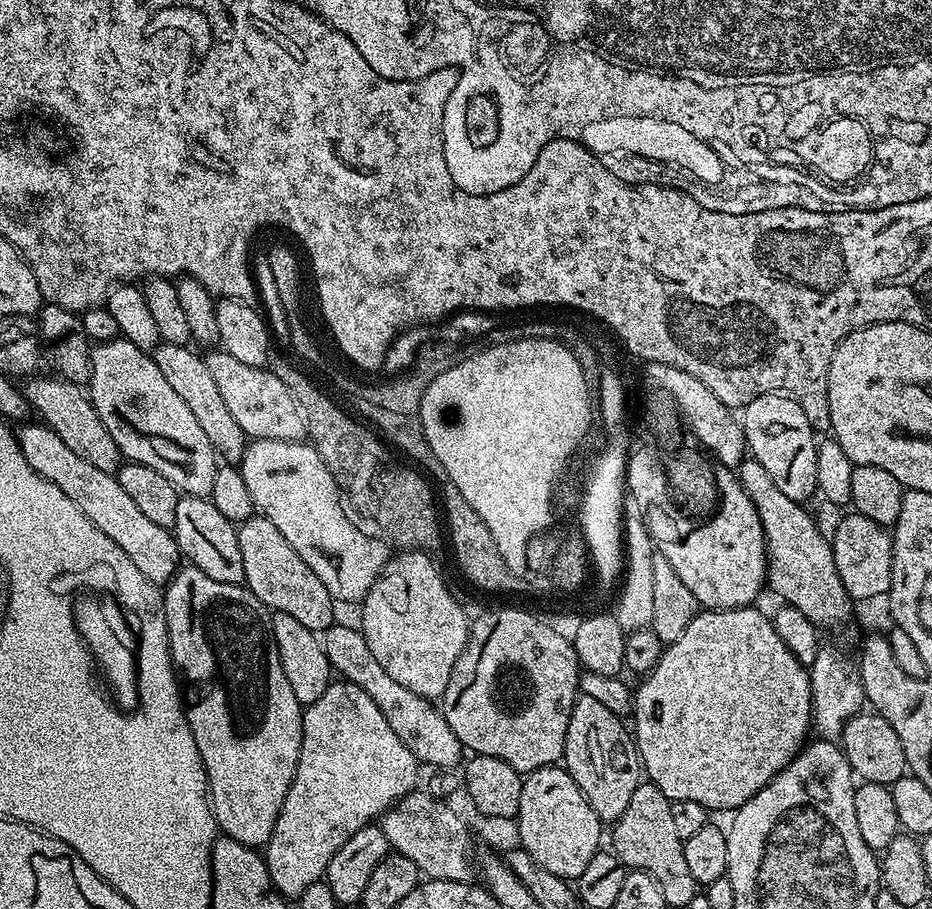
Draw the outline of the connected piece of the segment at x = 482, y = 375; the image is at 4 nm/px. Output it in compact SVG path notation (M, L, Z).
M534 339L483 349L472 358L458 362L458 366L450 366L446 374L438 374L438 378L431 380L422 394L418 419L426 434L426 442L430 442L430 450L434 450L434 458L442 462L446 474L454 477L462 498L466 498L466 502L474 506L474 514L478 514L478 518L486 522L486 530L490 530L490 538L494 538L498 546L498 554L502 554L502 562L506 562L511 572L520 574L528 568L528 545L536 535L549 527L548 519L552 516L552 487L556 484L556 472L562 471L564 463L571 458L572 451L576 452L581 447L584 441L583 435L591 425L594 404L591 399L588 401L588 381L590 381L589 377L584 374L578 356L566 345L557 340Z

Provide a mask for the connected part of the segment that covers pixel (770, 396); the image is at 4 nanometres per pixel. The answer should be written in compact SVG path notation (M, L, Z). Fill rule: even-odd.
M767 392L742 409L742 423L744 425L744 442L751 459L762 465L766 474L774 478L774 486L786 494L786 498L794 498L801 502L808 502L813 495L817 495L816 486L816 448L817 433L812 431L810 422L798 406L798 402L783 392Z

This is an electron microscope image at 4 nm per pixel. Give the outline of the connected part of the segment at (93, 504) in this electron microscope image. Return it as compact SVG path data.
M21 423L16 432L16 440L26 462L30 462L42 478L54 482L54 486L58 486L58 490L62 490L62 494L66 494L66 498L70 498L70 502L74 502L74 506L78 506L78 510L82 510L82 514L86 514L86 518L90 518L90 522L94 522L94 526L114 542L114 546L119 546L126 553L126 558L130 558L130 562L150 578L150 582L158 586L167 585L182 564L175 535L169 529L157 526L151 518L146 518L130 494L122 490L113 473L90 466L86 458L74 454L74 450L70 450L70 446L66 446L66 442L62 442L62 438L58 438L47 424L32 423Z

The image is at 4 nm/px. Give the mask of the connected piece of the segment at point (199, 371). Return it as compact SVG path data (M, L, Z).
M161 343L154 353L154 359L158 370L162 370L162 378L170 382L178 398L182 398L182 402L186 402L187 408L194 413L194 419L198 421L198 426L202 426L206 438L210 438L217 457L224 462L239 462L244 457L246 447L244 431L230 415L226 401L223 400L218 385L210 375L210 366L206 366L204 356L196 353L195 350L197 351L195 347L187 344Z

